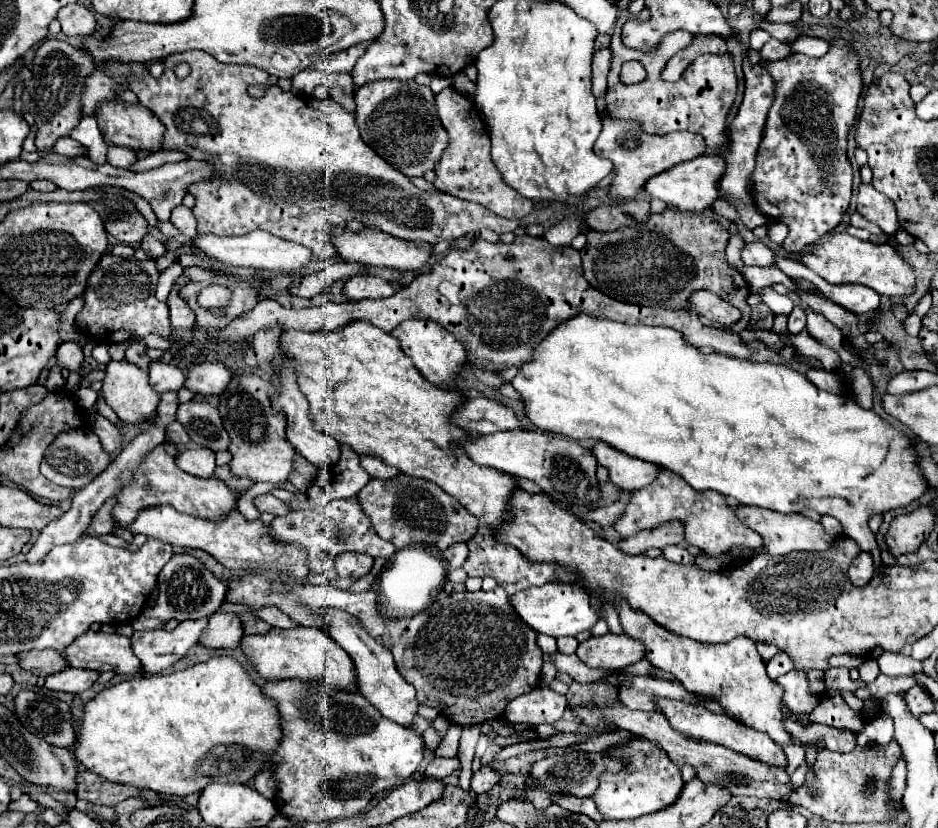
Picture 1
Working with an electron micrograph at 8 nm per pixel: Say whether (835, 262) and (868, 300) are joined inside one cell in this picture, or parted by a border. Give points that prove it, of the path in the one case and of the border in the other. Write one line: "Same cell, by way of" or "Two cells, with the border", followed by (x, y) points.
Two cells, with the border (823, 279), (827, 281), (827, 283), (832, 284), (861, 284), (867, 287), (871, 287), (871, 289), (874, 289), (877, 293), (880, 293), (880, 296)

